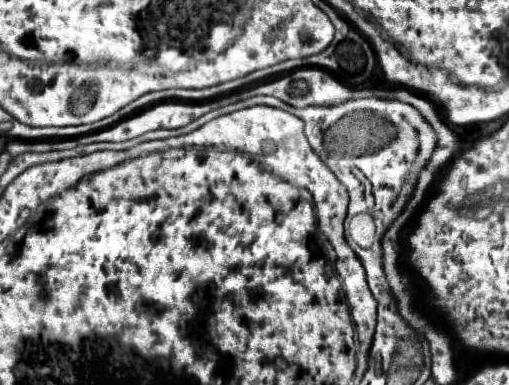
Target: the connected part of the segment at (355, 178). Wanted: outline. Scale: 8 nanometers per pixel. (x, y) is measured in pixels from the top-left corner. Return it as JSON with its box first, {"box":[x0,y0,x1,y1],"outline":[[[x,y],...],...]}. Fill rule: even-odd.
{"box":[136,95,437,237],"outline":[[[262,95],[260,97],[244,99],[244,101],[238,101],[238,103],[232,103],[232,105],[222,105],[220,109],[214,109],[204,114],[196,121],[192,121],[190,125],[182,127],[182,129],[176,129],[176,131],[152,131],[152,133],[146,133],[142,137],[136,137],[136,141],[144,143],[144,141],[150,141],[150,139],[166,139],[166,137],[174,137],[174,135],[184,135],[184,133],[190,133],[190,131],[198,129],[207,121],[224,115],[224,113],[232,113],[236,109],[244,109],[244,107],[252,107],[252,105],[278,107],[278,109],[284,109],[284,111],[300,117],[306,123],[306,137],[308,137],[312,149],[334,171],[334,175],[346,185],[346,189],[350,193],[350,207],[348,207],[348,217],[346,217],[346,229],[350,225],[352,215],[362,213],[364,211],[364,203],[366,203],[368,213],[376,219],[378,235],[380,237],[386,231],[384,215],[388,211],[386,209],[384,211],[376,209],[376,203],[374,203],[375,193],[382,195],[382,201],[394,201],[389,208],[389,216],[393,214],[392,217],[396,218],[411,196],[419,173],[430,160],[437,142],[436,134],[423,116],[411,105],[396,99],[368,97],[368,99],[344,101],[344,103],[332,105],[332,107],[314,105],[314,107],[296,109],[296,107],[276,99],[276,97],[262,97]],[[352,115],[354,115],[354,119],[352,119],[354,123],[348,123],[348,125],[356,125],[356,121],[358,121],[358,141],[350,139],[350,137],[354,137],[354,135],[350,135],[350,129],[356,129],[356,127],[342,127],[342,119],[344,117],[352,117]],[[398,116],[403,116],[404,119],[398,119]],[[396,121],[398,121],[398,125],[396,125]]]}

